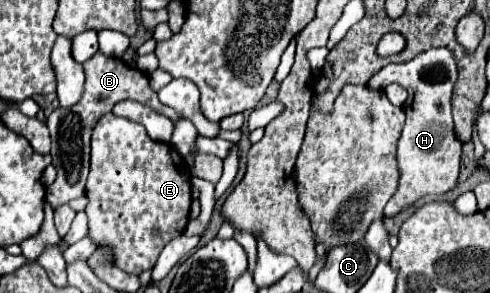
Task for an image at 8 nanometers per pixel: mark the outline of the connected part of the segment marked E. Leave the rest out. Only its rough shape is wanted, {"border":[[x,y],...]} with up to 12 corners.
{"border":[[104,114],[86,184],[90,238],[130,274],[188,224],[190,168]]}

